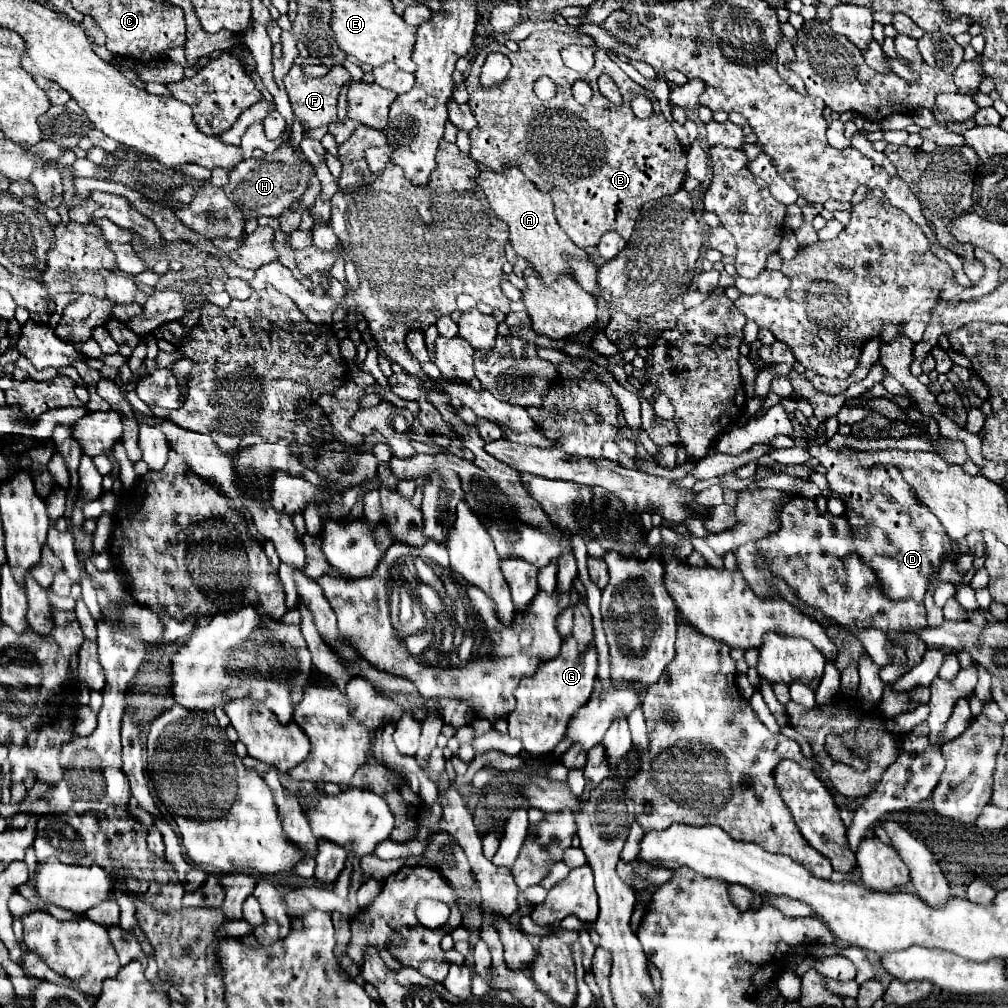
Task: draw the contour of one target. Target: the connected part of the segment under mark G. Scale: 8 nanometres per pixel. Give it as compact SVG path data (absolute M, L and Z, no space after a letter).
M567 636L561 644L561 656L557 656L557 660L549 660L549 664L539 664L533 676L521 678L519 688L515 690L517 706L507 716L509 736L521 740L523 750L531 756L549 754L563 740L569 716L573 716L579 706L589 702L595 686L595 674L597 650L591 648L585 654L579 654L575 640Z

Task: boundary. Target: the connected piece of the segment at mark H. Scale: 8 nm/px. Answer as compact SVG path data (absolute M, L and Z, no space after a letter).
M285 140L273 154L243 160L229 174L229 184L223 190L229 196L229 200L237 204L237 208L245 208L245 218L279 216L285 208L291 206L293 200L303 196L313 174L315 174L315 168L307 160L299 158L293 144Z

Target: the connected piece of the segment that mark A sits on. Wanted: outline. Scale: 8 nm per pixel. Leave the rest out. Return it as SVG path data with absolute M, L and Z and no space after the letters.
M507 166L503 172L491 172L491 170L481 170L479 176L475 178L481 190L485 192L491 208L495 214L509 226L509 242L515 250L517 256L525 258L533 270L537 270L547 282L553 282L559 274L569 274L569 266L563 260L563 252L575 256L575 258L589 258L583 248L577 248L571 238L559 228L555 222L553 214L553 200L549 194L537 190L527 176L519 172L519 168Z

